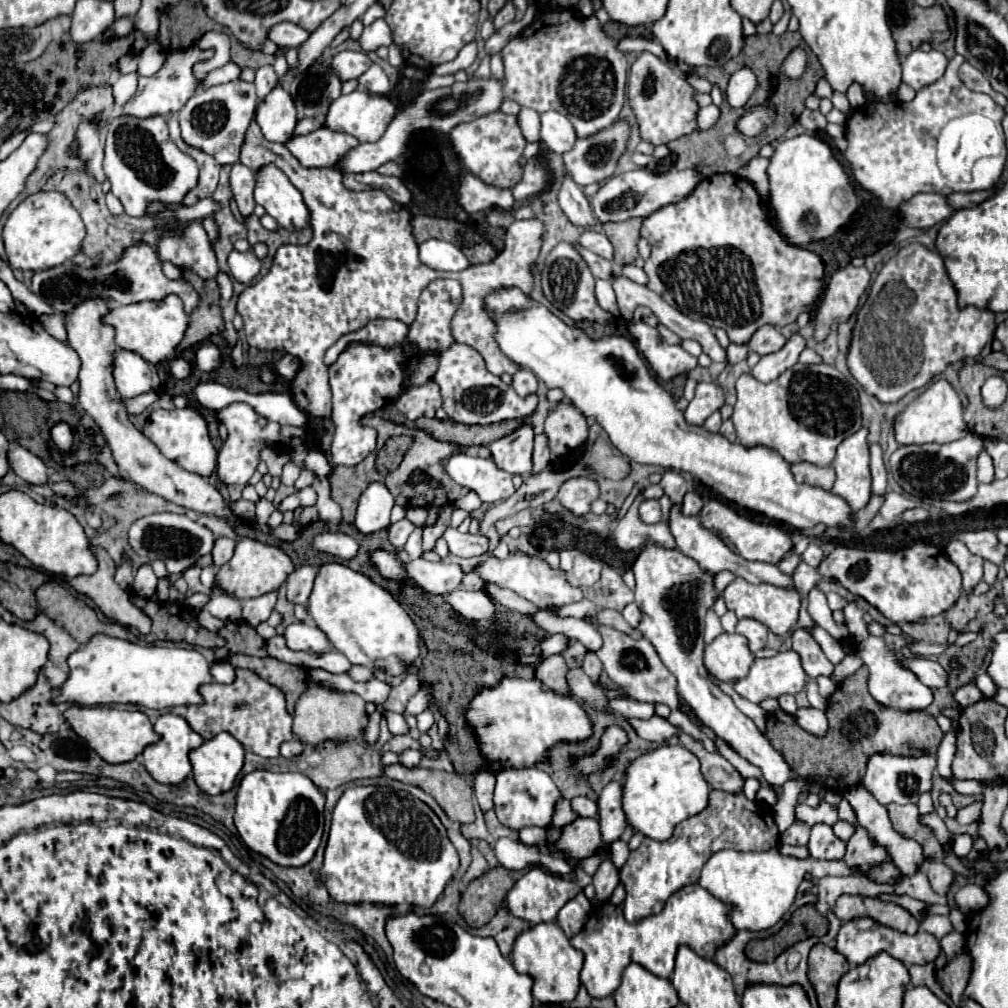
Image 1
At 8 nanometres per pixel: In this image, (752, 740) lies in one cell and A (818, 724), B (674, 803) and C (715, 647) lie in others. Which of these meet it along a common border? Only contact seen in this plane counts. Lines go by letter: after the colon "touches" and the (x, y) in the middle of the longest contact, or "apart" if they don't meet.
A: apart
B: apart
C: touches (705, 665)

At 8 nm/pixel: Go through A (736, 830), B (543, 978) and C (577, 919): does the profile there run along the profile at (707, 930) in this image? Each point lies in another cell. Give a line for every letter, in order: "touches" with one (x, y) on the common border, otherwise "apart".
A: touches (655, 913)
B: touches (583, 958)
C: touches (584, 924)

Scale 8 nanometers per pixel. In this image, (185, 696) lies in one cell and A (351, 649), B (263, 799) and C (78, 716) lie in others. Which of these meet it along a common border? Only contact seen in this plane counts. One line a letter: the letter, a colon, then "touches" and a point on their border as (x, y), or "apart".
A: apart
B: apart
C: touches (96, 705)

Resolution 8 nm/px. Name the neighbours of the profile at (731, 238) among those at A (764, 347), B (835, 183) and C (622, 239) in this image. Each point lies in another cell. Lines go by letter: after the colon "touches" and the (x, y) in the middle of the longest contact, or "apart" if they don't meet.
A: touches (761, 326)
B: touches (779, 231)
C: touches (640, 228)

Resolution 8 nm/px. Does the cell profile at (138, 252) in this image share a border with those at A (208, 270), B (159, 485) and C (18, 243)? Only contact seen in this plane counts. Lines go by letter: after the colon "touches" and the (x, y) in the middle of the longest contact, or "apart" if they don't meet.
A: touches (157, 255)
B: touches (88, 300)
C: touches (52, 266)

